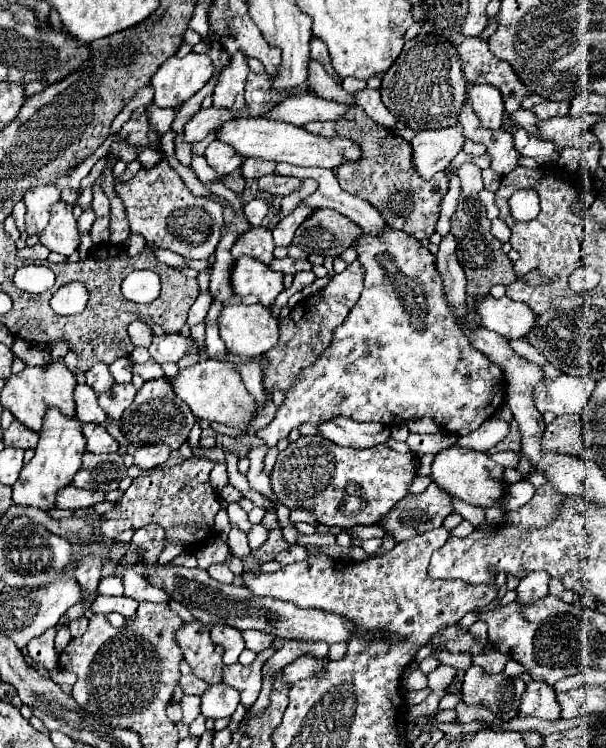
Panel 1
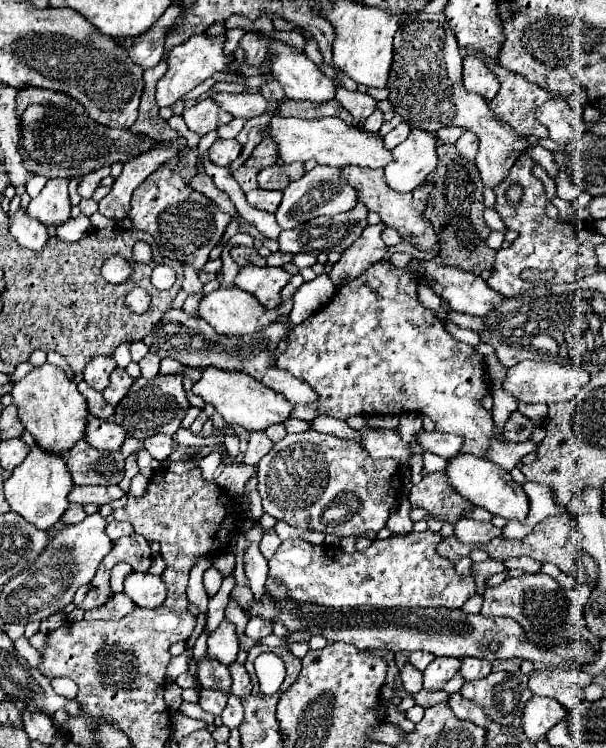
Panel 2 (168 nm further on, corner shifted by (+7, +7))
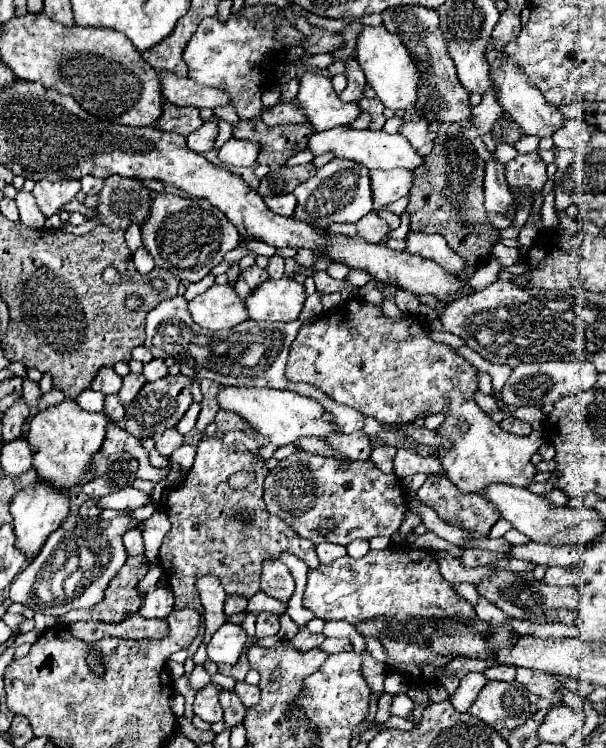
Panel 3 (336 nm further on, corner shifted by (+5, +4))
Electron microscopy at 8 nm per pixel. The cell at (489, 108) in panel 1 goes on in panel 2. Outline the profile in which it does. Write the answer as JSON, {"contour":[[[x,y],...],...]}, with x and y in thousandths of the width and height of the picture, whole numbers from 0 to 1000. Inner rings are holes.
{"contour":[[[766,76],[766,116],[809,135],[822,124],[825,111],[818,100],[809,92],[802,92],[795,82],[782,76]]]}

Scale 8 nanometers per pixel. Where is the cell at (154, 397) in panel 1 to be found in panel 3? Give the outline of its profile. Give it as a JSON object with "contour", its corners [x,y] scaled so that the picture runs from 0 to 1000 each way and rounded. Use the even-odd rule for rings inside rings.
{"contour":[[[294,500],[294,503],[271,503],[267,508],[257,511],[244,511],[228,529],[221,532],[218,540],[208,543],[208,575],[224,583],[224,586],[244,586],[244,583],[264,583],[274,572],[287,572],[290,564],[304,556],[304,551],[310,548],[310,543],[317,540],[317,524],[314,524],[314,513],[317,505]]]}

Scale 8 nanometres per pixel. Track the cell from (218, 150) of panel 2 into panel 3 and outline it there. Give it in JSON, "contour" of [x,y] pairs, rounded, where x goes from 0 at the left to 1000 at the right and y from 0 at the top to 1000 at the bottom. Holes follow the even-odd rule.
{"contour":[[[380,184],[360,201],[360,211],[373,222],[416,222],[422,219],[426,203],[429,203],[429,193],[399,184]]]}

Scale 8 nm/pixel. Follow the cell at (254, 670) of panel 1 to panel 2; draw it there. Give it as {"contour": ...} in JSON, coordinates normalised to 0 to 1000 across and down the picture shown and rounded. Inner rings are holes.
{"contour":[[[393,884],[380,886],[376,889],[380,894],[380,902],[383,902],[383,918],[380,918],[380,926],[389,929],[389,932],[406,932],[413,924],[416,924],[416,916],[413,916],[413,905],[406,900],[406,892]]]}

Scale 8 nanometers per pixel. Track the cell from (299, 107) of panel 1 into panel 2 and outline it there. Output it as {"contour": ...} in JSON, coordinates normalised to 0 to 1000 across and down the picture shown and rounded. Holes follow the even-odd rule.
{"contour":[[[353,124],[350,132],[366,140],[370,148],[383,151],[386,156],[399,156],[399,159],[416,159],[416,156],[429,156],[436,151],[442,151],[446,146],[446,135],[436,132],[429,124],[422,127],[383,127],[383,124]]]}

